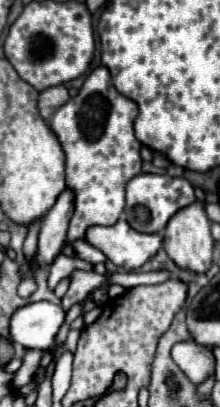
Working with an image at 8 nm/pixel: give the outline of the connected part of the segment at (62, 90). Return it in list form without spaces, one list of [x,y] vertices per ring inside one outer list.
[[[51,86],[39,94],[39,114],[45,122],[51,120],[53,112],[69,100],[65,86]]]

